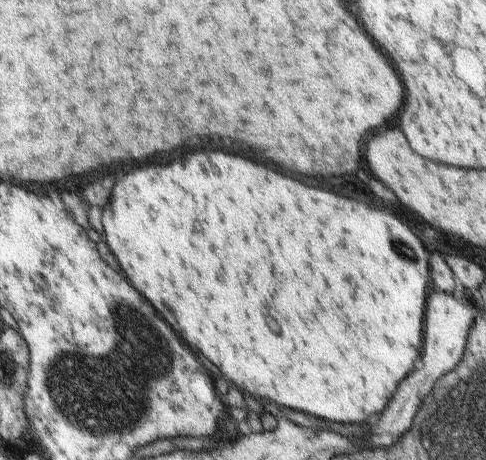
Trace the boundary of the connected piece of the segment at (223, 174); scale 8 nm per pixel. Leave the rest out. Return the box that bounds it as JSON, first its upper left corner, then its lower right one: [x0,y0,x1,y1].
[104,151,430,423]

